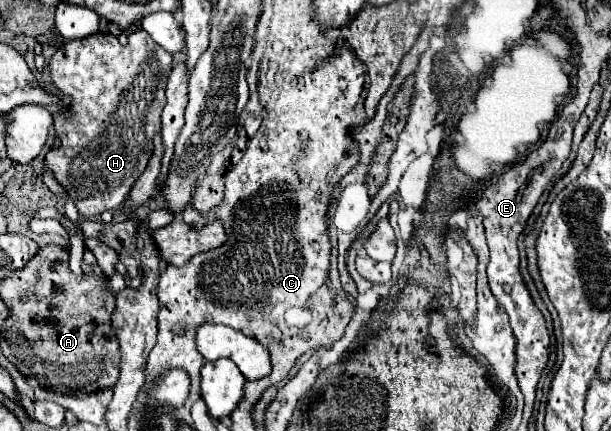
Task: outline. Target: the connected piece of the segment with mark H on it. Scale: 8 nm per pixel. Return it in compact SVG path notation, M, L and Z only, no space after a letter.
M141 28L129 34L127 46L121 46L113 34L97 32L87 38L71 40L59 48L49 60L49 70L57 90L71 100L71 112L53 116L55 134L61 144L45 156L41 174L51 172L53 180L73 196L77 212L83 218L95 218L103 210L115 210L125 202L133 182L145 172L145 166L153 156L153 138L161 130L165 82L169 70L173 70L173 56L167 50L161 50L161 46L157 46Z

